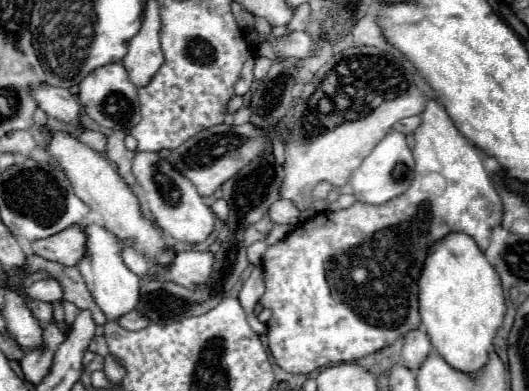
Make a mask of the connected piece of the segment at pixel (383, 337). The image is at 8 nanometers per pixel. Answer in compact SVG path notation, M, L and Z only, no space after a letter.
M428 100L420 116L422 124L414 132L416 144L412 150L418 170L406 194L382 206L356 202L344 210L320 212L268 246L262 260L266 292L260 304L272 312L266 324L268 346L282 370L290 374L310 374L322 366L354 362L392 346L406 332L420 328L418 278L430 248L444 236L462 232L474 238L478 248L486 252L492 230L502 224L502 200L482 164L478 148L456 130L440 102Z

